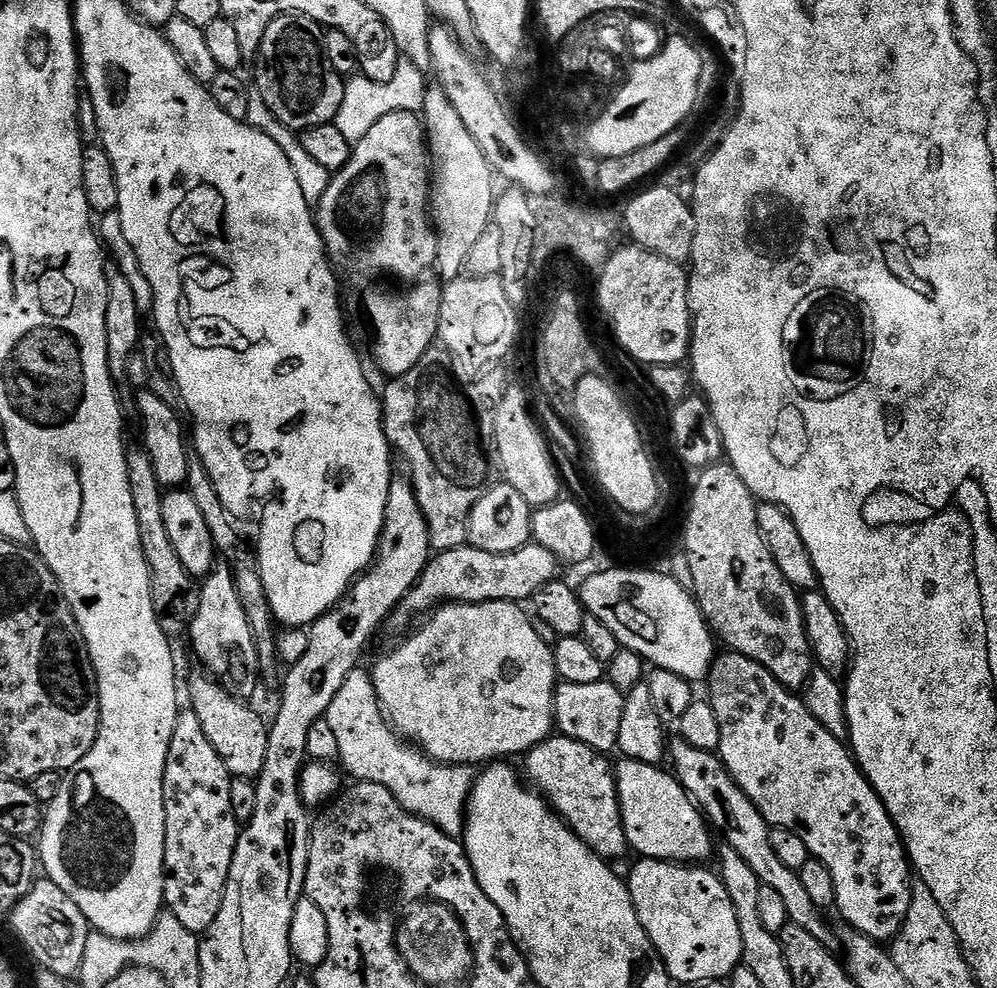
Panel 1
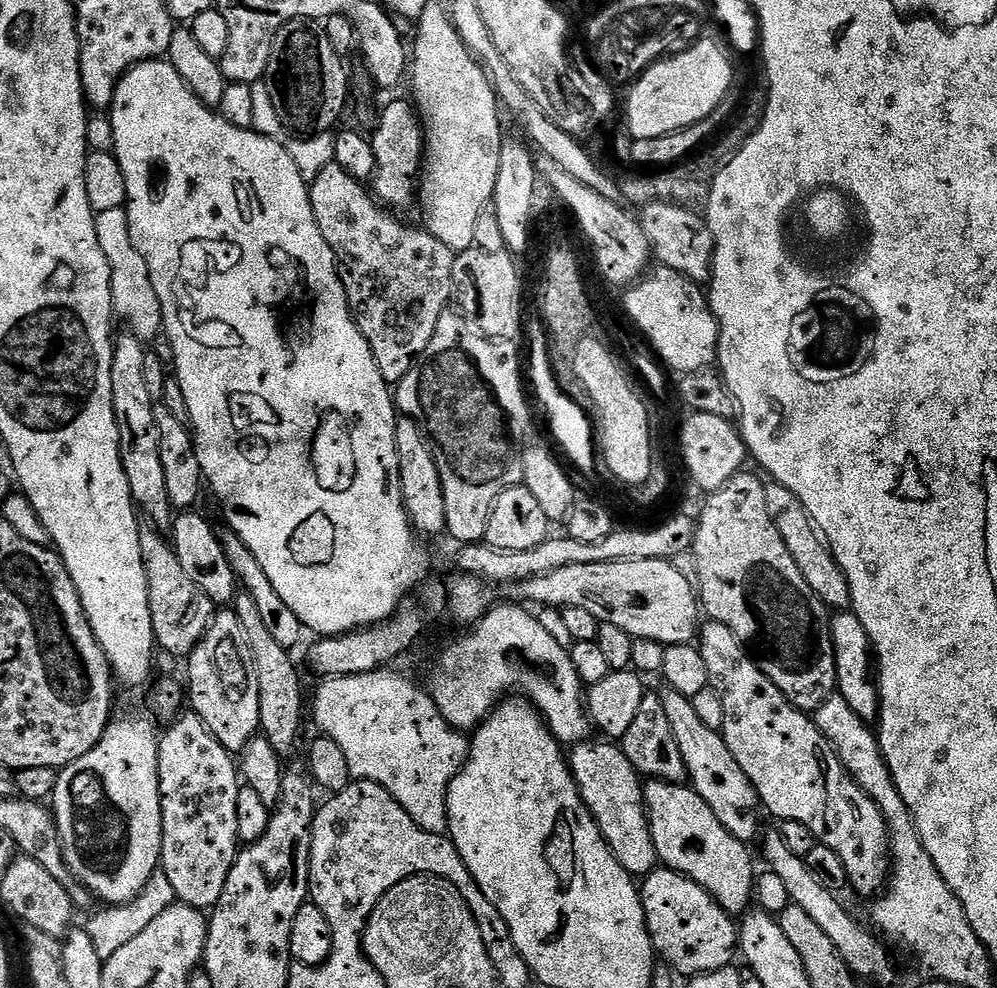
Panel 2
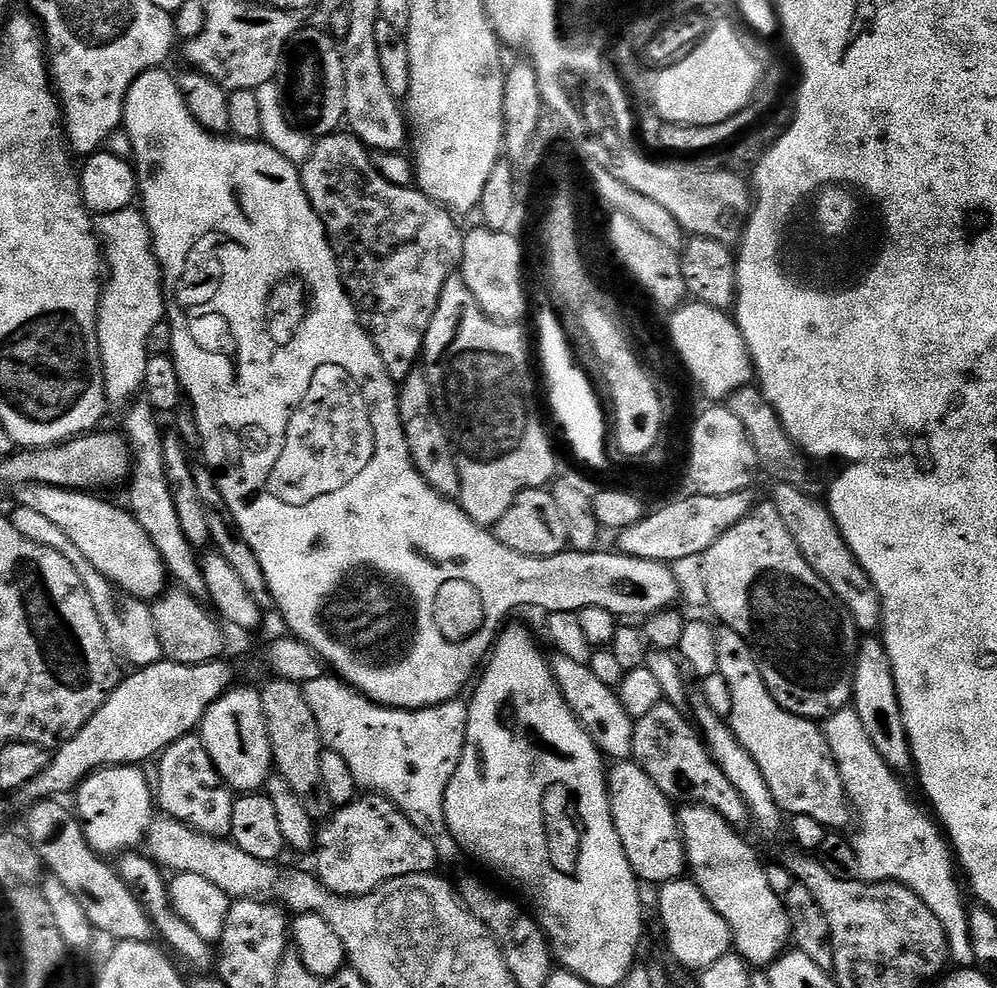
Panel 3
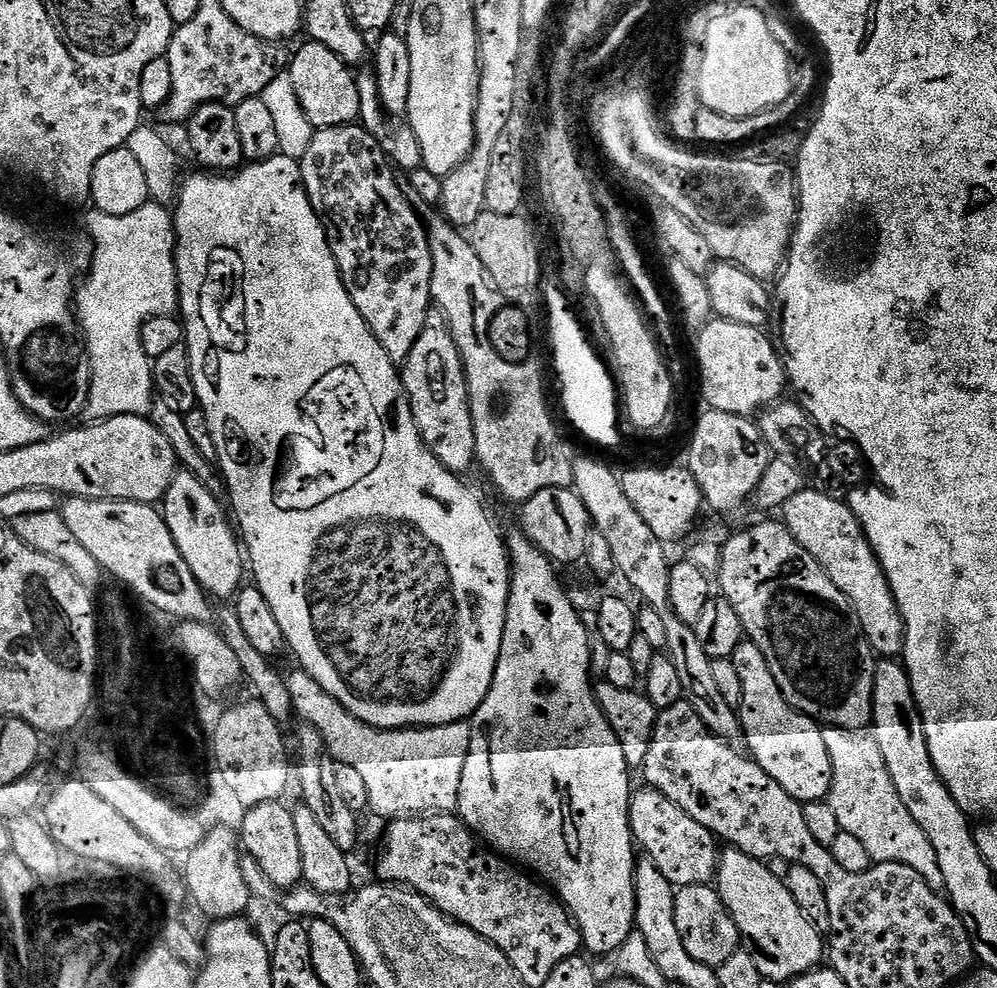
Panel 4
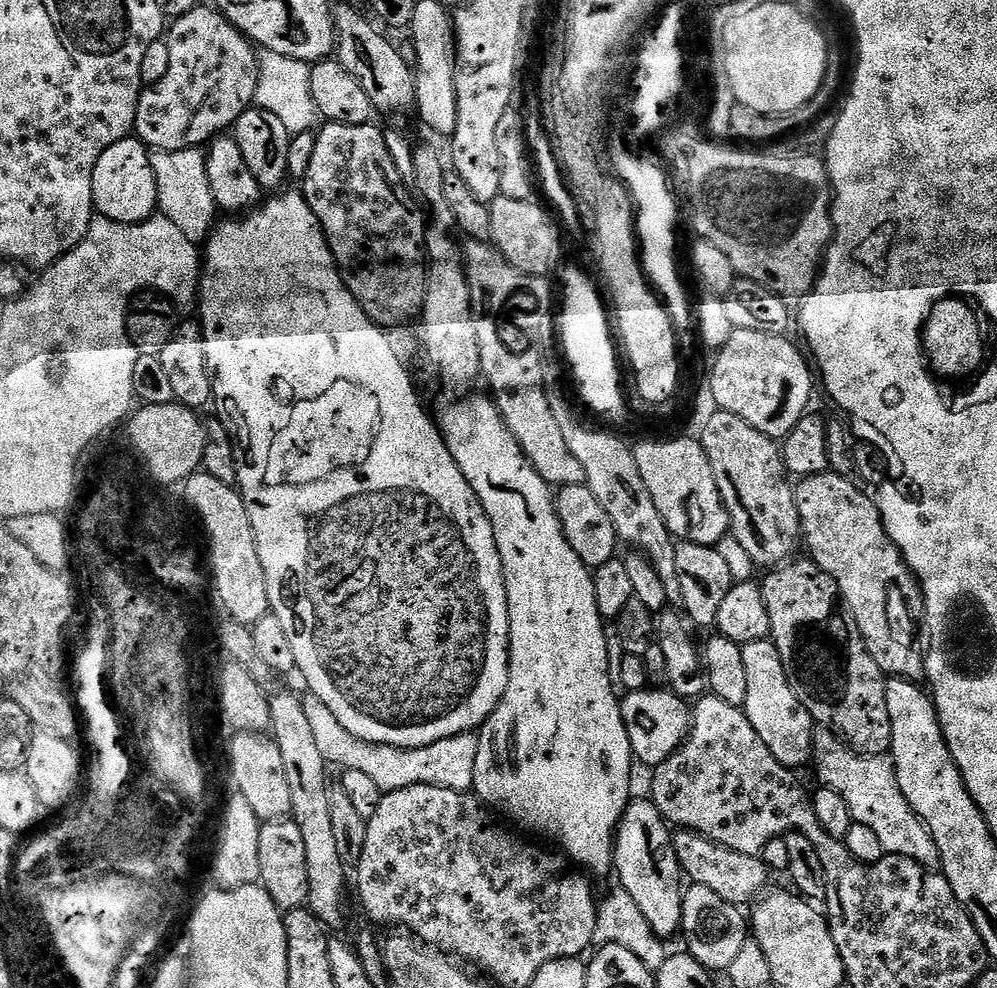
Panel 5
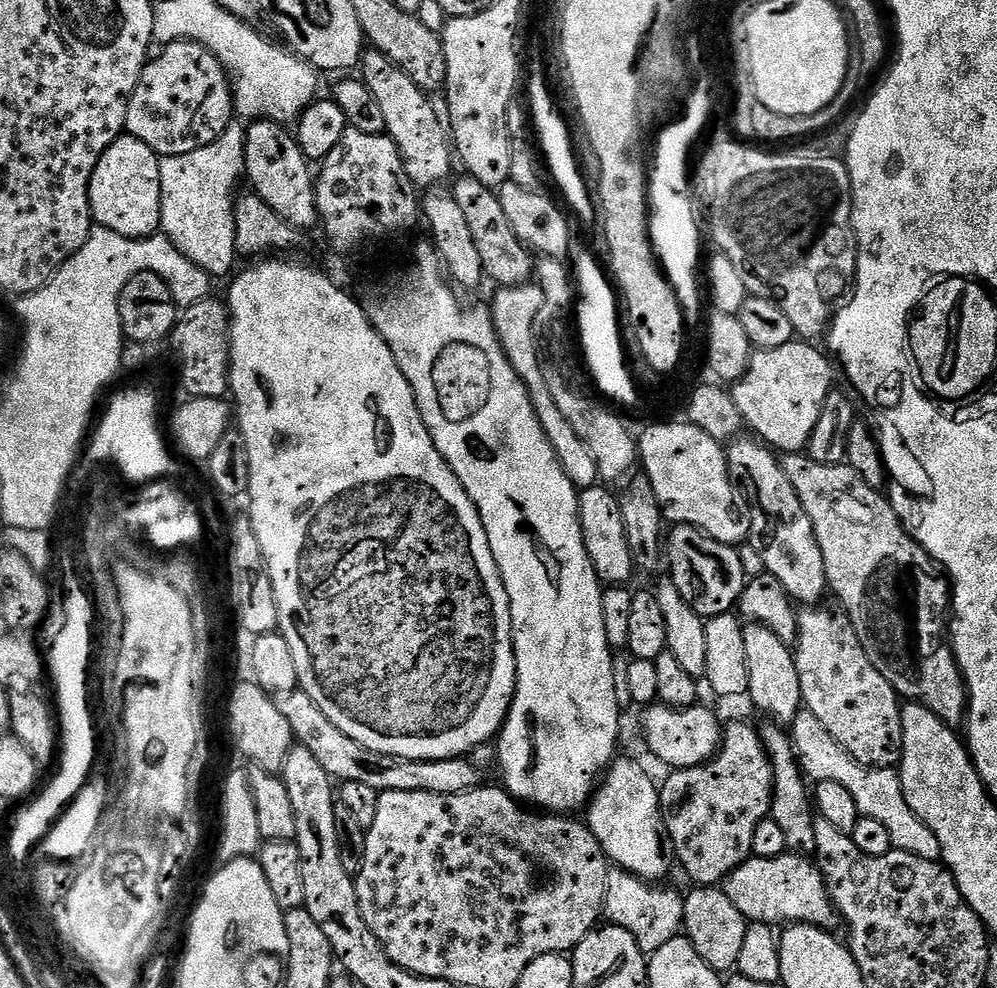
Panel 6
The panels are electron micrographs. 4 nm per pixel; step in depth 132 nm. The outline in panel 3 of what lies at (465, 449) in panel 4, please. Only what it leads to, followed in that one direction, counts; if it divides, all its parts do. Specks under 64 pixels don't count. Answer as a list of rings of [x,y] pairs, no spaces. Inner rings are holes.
[[[419,371],[412,372],[398,388],[400,421],[402,430],[406,434],[406,442],[410,446],[412,461],[430,487],[443,496],[456,498],[460,495],[460,479],[456,469],[454,445],[448,440],[448,433],[437,409],[435,412],[432,407],[434,407],[434,401],[428,380]]]

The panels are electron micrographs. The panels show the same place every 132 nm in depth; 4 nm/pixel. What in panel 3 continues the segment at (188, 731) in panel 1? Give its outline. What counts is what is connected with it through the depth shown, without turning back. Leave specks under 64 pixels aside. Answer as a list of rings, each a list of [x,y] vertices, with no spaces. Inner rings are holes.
[[[189,734],[178,738],[158,757],[160,769],[154,780],[154,800],[165,817],[182,822],[206,836],[224,838],[231,833],[232,801],[234,793],[218,774],[206,746],[199,735]]]

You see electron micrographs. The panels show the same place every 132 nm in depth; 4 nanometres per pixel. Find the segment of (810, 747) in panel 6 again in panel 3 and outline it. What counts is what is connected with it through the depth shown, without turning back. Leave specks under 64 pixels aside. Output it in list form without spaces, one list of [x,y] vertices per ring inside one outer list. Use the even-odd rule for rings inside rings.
[[[849,706],[838,710],[823,721],[822,731],[826,746],[830,746],[838,766],[844,792],[848,795],[855,827],[860,827],[856,836],[851,837],[858,854],[860,879],[869,884],[901,884],[918,894],[918,898],[926,902],[930,914],[942,922],[942,930],[946,930],[951,963],[956,966],[975,965],[968,925],[969,909],[964,908],[964,896],[956,881],[958,868],[937,821],[927,811],[924,813],[916,808],[911,794],[900,781],[903,779],[888,765],[886,758],[878,754],[874,742],[870,742],[870,734],[866,734],[866,726],[862,726],[862,718],[858,718],[855,708]]]

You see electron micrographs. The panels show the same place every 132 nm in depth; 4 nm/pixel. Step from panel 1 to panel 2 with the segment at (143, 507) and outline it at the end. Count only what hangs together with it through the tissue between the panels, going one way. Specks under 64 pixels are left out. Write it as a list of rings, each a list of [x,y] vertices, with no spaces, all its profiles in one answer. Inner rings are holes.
[[[151,522],[141,523],[138,546],[142,550],[142,566],[146,570],[150,598],[150,622],[154,626],[159,651],[186,658],[196,649],[210,626],[214,615],[213,602],[206,598],[198,582],[194,582],[194,578],[189,578],[186,570],[182,570],[178,554],[161,529],[155,528]]]

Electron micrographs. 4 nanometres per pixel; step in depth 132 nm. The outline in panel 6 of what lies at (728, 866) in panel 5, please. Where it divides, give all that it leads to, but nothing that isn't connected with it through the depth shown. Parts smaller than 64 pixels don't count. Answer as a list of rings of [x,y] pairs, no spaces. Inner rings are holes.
[[[785,854],[778,858],[752,856],[745,864],[732,871],[722,887],[725,894],[738,906],[745,920],[754,924],[791,926],[813,924],[815,928],[831,929],[838,913],[828,897],[828,885],[823,871],[812,865],[807,856]]]

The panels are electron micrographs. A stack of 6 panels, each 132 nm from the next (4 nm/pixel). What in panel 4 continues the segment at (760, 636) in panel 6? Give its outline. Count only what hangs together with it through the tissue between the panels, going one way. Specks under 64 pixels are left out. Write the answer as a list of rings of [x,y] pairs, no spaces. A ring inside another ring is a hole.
[[[750,639],[741,640],[730,657],[738,678],[742,678],[742,702],[738,709],[743,743],[748,743],[747,751],[790,798],[801,804],[828,799],[832,785],[832,767],[830,750],[826,750],[824,728],[812,717],[804,715],[786,702],[770,666],[766,666],[766,657],[762,650],[754,646]]]

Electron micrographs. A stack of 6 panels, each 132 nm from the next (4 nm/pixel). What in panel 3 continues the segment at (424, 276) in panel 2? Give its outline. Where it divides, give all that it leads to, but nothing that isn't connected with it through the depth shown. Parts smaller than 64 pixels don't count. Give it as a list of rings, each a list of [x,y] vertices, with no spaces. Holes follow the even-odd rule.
[[[344,130],[319,137],[313,143],[310,158],[302,165],[302,179],[308,200],[324,224],[336,263],[340,266],[340,279],[356,305],[360,324],[368,331],[390,378],[403,382],[421,363],[424,335],[434,318],[442,286],[457,271],[465,233],[452,221],[455,220],[453,213],[441,208],[423,192],[386,182],[386,178],[376,171],[369,149],[358,137]]]

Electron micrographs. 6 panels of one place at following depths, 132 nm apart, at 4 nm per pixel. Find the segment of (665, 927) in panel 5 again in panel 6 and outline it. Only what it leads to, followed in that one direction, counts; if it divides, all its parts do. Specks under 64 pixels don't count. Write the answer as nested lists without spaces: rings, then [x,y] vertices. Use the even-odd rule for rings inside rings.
[[[613,760],[602,777],[602,783],[593,792],[587,812],[588,828],[615,867],[625,868],[640,880],[649,882],[663,881],[663,876],[674,868],[674,853],[664,831],[664,818],[660,815],[657,781],[648,777],[647,770],[638,761]]]

